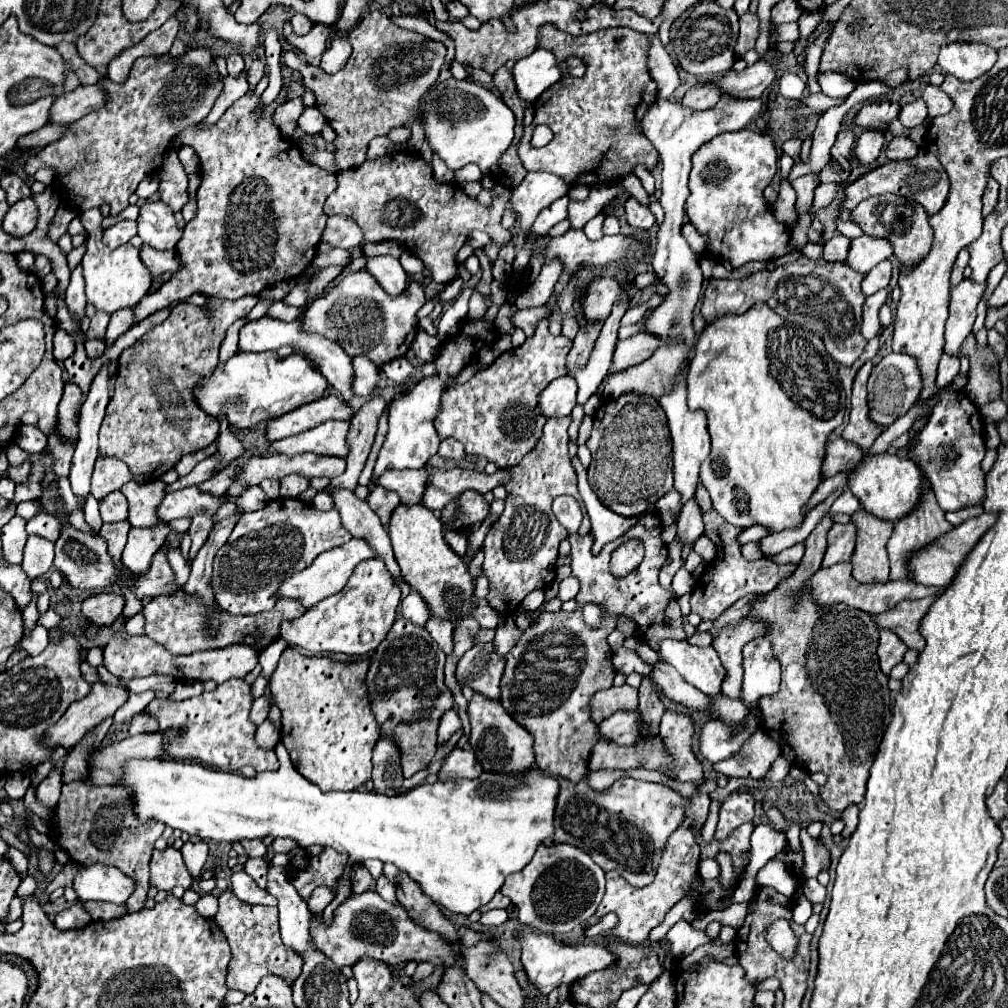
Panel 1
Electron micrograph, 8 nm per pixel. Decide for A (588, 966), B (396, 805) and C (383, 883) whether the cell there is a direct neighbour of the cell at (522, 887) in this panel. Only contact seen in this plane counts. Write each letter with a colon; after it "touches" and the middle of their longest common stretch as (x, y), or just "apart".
A: touches (548, 934)
B: touches (524, 867)
C: apart

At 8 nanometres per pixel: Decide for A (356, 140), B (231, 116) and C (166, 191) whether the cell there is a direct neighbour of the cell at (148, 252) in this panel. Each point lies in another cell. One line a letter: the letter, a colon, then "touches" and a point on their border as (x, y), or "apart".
A: apart
B: touches (179, 261)
C: apart

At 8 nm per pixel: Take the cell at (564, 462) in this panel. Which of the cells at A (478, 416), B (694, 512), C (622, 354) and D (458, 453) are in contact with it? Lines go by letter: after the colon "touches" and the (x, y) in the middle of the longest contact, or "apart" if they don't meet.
A: touches (534, 447)
B: apart
C: apart
D: apart

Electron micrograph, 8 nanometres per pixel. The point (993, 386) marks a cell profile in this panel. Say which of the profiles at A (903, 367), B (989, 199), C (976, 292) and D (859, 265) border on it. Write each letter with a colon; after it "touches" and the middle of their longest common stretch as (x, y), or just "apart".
A: apart
B: apart
C: touches (964, 341)
D: apart

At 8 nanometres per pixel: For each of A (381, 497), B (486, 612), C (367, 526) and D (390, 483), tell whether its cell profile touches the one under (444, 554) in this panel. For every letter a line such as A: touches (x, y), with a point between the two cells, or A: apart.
A: touches (391, 513)
B: touches (473, 605)
C: touches (393, 554)
D: touches (410, 504)

